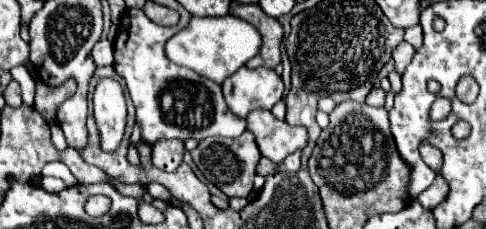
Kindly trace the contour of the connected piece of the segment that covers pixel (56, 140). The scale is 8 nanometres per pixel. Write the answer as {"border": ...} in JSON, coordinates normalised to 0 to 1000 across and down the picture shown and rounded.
{"border":[[[103,541],[103,568],[107,568],[107,629],[115,638],[115,655],[123,655],[123,664],[132,664],[132,655],[140,646],[140,620],[136,620],[136,603],[132,603],[132,585],[123,576],[123,559],[119,559],[119,541]]]}

